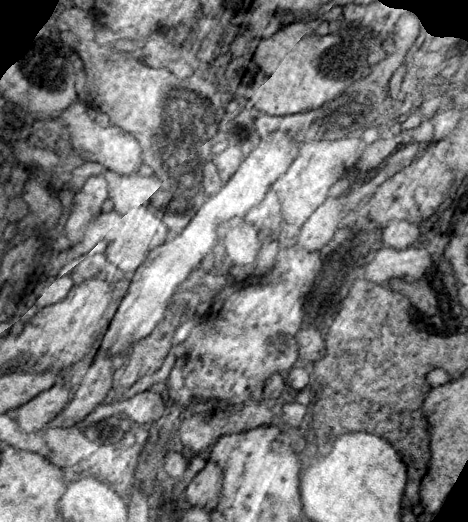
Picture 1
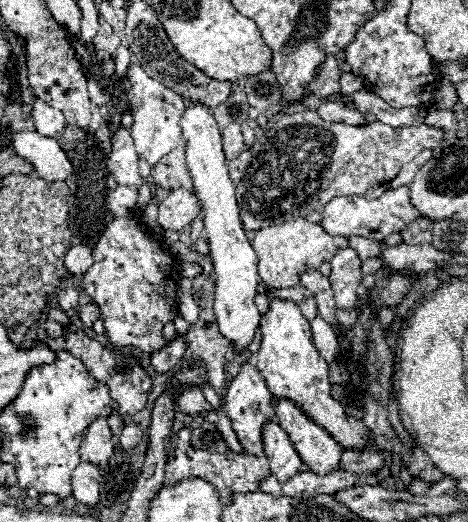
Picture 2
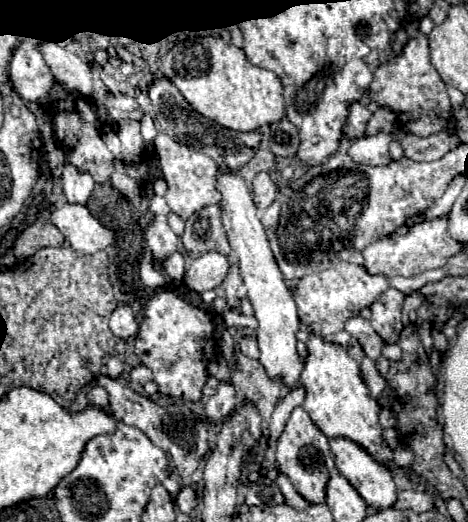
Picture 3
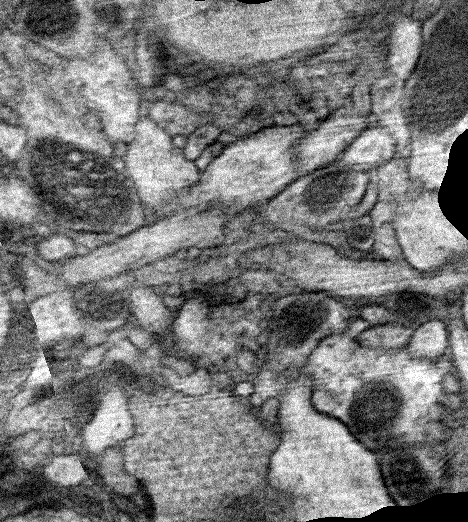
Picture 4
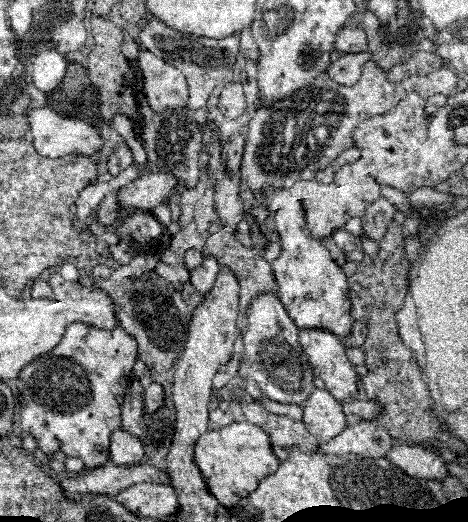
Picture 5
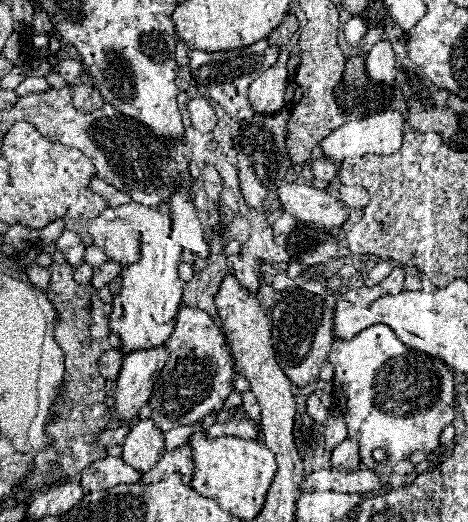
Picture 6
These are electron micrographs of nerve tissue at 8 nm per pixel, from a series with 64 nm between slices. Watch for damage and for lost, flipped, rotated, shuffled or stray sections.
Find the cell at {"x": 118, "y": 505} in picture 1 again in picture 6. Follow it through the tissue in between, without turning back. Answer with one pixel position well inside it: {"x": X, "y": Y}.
{"x": 236, "y": 473}

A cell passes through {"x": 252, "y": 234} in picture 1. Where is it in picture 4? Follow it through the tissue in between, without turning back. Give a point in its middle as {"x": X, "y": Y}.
{"x": 147, "y": 307}

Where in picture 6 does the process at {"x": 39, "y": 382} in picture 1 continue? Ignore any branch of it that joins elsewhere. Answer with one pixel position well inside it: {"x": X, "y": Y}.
{"x": 138, "y": 370}

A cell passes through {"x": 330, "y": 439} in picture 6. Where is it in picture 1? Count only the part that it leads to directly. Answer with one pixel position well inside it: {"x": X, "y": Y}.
{"x": 204, "y": 490}

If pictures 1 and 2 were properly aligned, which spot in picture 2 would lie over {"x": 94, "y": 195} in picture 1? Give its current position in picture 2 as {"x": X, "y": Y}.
{"x": 343, "y": 266}

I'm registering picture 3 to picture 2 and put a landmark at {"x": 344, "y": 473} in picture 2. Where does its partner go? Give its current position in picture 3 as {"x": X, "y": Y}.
{"x": 406, "y": 513}

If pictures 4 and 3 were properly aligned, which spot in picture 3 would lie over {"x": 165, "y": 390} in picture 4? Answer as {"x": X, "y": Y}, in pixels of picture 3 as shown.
{"x": 117, "y": 289}

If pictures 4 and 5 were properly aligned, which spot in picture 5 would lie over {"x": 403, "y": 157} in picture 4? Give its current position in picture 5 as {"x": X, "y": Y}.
{"x": 307, "y": 444}

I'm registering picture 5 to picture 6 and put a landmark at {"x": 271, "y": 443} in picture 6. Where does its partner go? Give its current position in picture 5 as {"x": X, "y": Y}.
{"x": 200, "y": 430}

